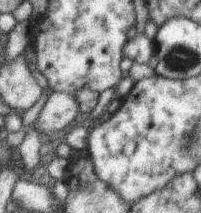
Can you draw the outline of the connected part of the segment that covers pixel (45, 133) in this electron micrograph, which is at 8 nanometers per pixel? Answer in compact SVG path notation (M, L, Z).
M53 92L37 119L37 127L43 139L49 139L54 131L59 131L75 121L80 114L79 100L75 94Z

